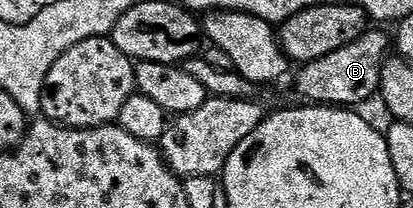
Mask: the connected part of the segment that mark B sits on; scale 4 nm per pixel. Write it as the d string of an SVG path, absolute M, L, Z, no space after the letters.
M371 30L364 33L349 46L340 46L340 50L332 50L332 54L324 54L324 58L316 58L316 62L308 62L297 69L298 77L294 84L303 96L303 101L314 106L353 109L354 104L362 104L379 95L380 74L392 52L392 40L389 35Z

